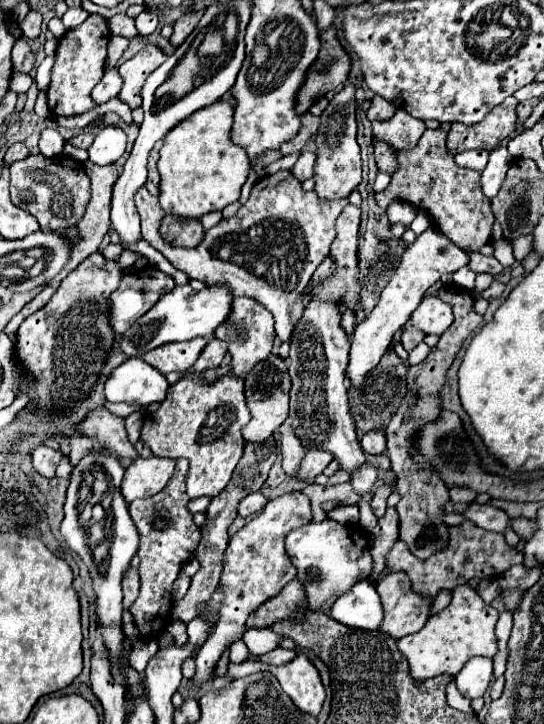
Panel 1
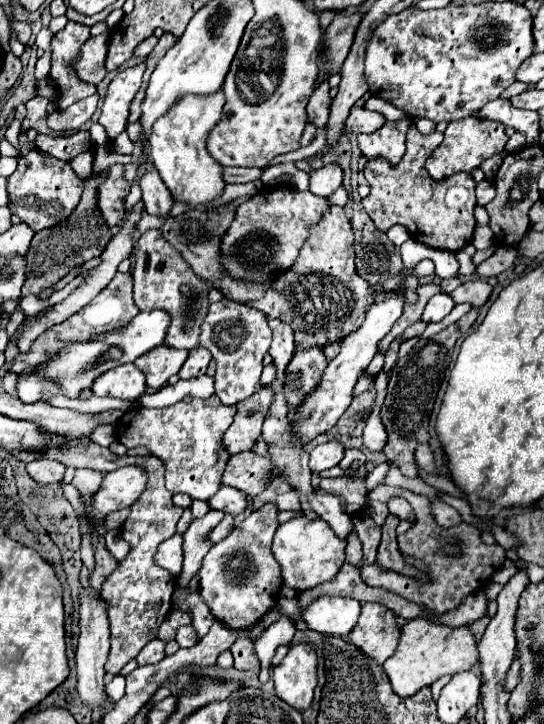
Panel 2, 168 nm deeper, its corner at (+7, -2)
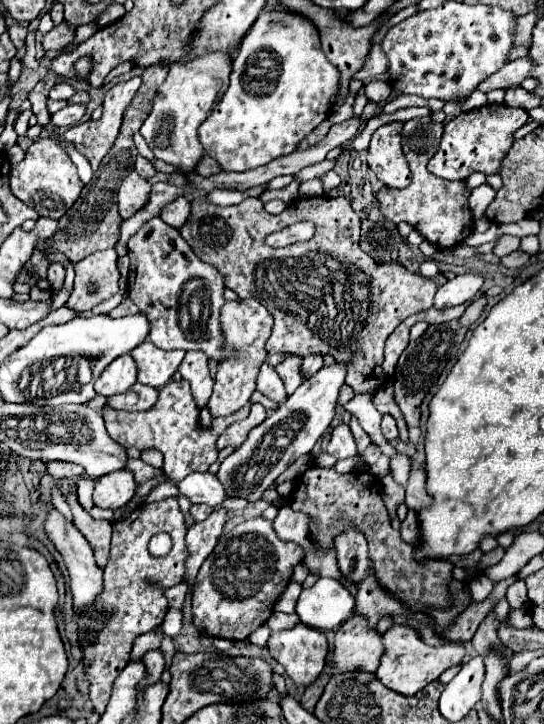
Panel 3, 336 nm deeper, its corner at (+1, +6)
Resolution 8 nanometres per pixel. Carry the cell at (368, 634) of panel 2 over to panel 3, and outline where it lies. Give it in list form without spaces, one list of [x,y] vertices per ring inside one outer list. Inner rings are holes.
[[[358,615],[346,619],[336,629],[332,651],[332,675],[338,671],[376,671],[382,655],[382,635],[368,629]]]

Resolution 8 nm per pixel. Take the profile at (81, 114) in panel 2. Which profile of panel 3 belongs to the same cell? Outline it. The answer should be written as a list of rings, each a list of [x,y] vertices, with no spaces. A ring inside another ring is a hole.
[[[66,105],[64,109],[60,109],[58,113],[54,113],[50,117],[50,125],[54,125],[54,127],[72,127],[72,125],[80,123],[84,113],[86,113],[84,105]]]

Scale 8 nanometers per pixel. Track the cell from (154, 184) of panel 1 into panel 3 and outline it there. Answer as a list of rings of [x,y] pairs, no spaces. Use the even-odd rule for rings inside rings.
[[[178,197],[170,205],[166,205],[160,213],[160,219],[164,223],[170,223],[170,227],[174,229],[182,227],[182,223],[186,223],[188,217],[190,217],[190,201],[186,197]]]

